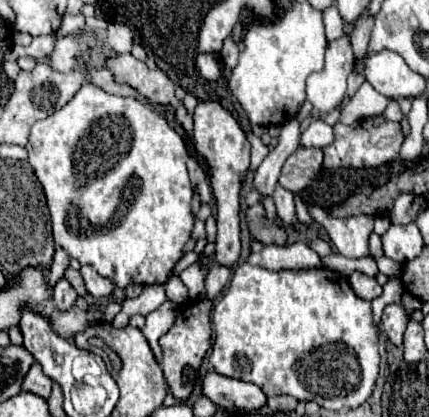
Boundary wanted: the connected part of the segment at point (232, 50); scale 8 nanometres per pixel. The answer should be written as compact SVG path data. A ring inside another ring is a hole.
M232 37L224 39L224 45L222 45L222 51L220 51L226 67L234 67L238 63L238 45L232 41Z

